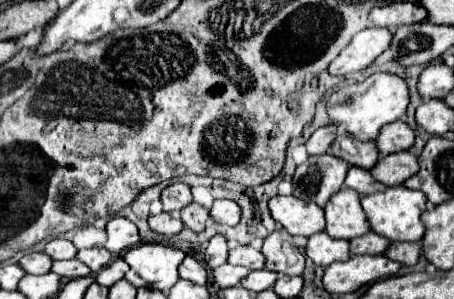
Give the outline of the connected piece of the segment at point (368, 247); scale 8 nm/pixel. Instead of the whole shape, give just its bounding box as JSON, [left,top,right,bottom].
[349,232,389,254]

